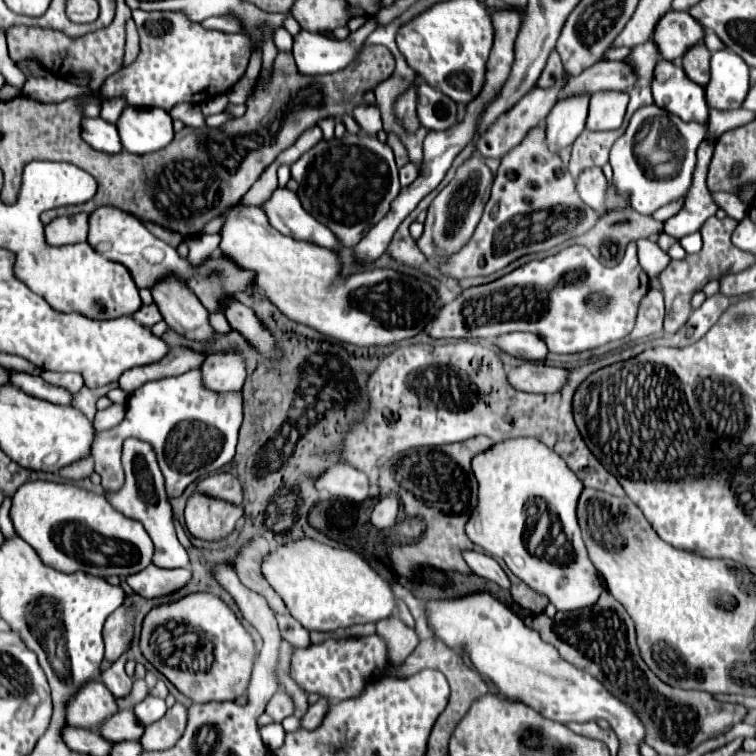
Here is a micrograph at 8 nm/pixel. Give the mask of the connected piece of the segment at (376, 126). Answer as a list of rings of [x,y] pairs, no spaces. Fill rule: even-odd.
[[[363,102],[363,106],[355,106],[353,118],[357,120],[357,124],[361,126],[365,134],[377,134],[381,130],[381,114],[379,114],[377,104]]]

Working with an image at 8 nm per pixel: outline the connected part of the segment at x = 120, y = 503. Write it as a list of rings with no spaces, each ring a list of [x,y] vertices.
[[[127,438],[123,444],[123,468],[125,468],[125,486],[121,486],[119,492],[105,492],[107,500],[115,510],[119,510],[123,516],[139,520],[147,534],[151,536],[155,544],[155,554],[153,554],[153,564],[159,568],[187,568],[187,552],[177,540],[173,520],[171,520],[171,504],[163,488],[163,476],[157,466],[157,458],[153,448],[135,438]]]

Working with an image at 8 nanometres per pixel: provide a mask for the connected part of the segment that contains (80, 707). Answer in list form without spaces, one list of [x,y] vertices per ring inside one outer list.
[[[87,682],[87,686],[75,694],[75,702],[67,706],[67,724],[87,730],[95,730],[103,720],[117,712],[115,696],[103,686],[103,682]]]

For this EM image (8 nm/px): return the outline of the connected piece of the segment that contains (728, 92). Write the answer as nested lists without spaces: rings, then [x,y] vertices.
[[[723,48],[713,52],[711,56],[711,78],[705,86],[707,106],[717,110],[733,110],[741,108],[745,96],[749,92],[749,66]]]

